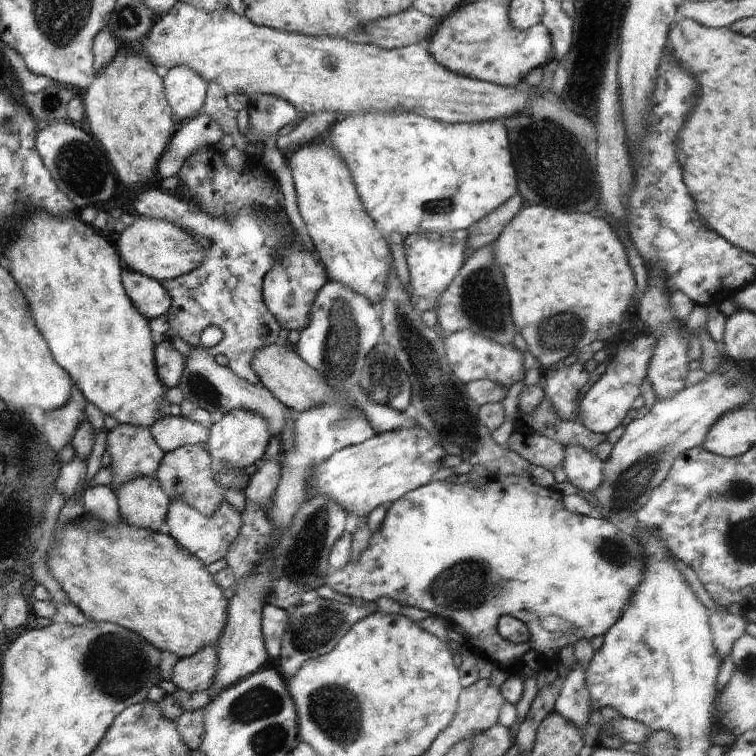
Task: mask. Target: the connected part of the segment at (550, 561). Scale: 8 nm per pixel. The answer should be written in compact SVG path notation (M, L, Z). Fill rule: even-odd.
M501 475L491 477L486 484L478 487L470 482L453 484L444 480L430 481L416 490L407 492L402 498L395 500L390 505L390 510L386 513L380 528L378 528L378 532L374 532L370 537L368 548L356 560L350 560L340 570L332 569L330 574L326 576L326 585L332 586L332 589L340 592L340 594L344 594L346 597L360 598L361 600L375 603L379 598L387 597L392 598L402 607L414 606L420 608L420 610L426 610L430 614L436 614L445 622L460 626L462 634L466 636L465 643L471 645L476 652L481 653L498 665L512 667L515 662L524 656L524 652L518 652L516 646L511 641L504 639L498 634L497 626L500 622L498 620L500 616L510 614L510 616L522 620L529 630L530 650L544 653L545 656L557 661L557 655L562 648L574 646L580 640L591 640L594 636L600 636L600 634L604 634L618 622L622 610L630 602L630 596L632 596L634 588L642 582L646 566L648 566L648 552L644 550L642 542L636 538L635 533L631 529L617 527L601 516L580 516L570 512L563 505L563 499L560 495L556 495L546 488L540 488L538 484L530 481L530 478L526 475Z

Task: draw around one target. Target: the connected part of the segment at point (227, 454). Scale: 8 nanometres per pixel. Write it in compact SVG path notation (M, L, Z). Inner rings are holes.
M236 408L226 413L219 422L216 422L208 429L207 452L214 462L222 462L228 466L244 468L252 466L266 454L268 442L272 440L270 428L266 420L252 408Z

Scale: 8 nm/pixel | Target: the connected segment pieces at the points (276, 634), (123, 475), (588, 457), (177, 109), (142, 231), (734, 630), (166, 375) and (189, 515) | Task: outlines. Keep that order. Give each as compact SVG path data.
M266 603L261 614L261 633L270 658L279 658L280 642L288 626L288 610Z
M120 423L107 434L107 450L112 457L114 478L110 486L134 480L154 478L165 452L156 444L150 427Z
M574 444L564 445L563 470L567 481L578 490L594 492L604 480L603 461L596 456L593 450L586 450Z
M188 66L162 72L164 94L178 123L200 114L209 84Z
M144 215L137 216L135 222L121 232L116 248L120 259L126 262L129 269L157 281L173 280L192 272L202 264L206 256L206 250L199 244L199 240L186 230L167 220L153 219Z
M721 607L710 610L709 622L714 636L714 648L720 658L726 658L731 654L734 642L745 632L743 621L739 615Z
M170 339L155 345L154 352L158 378L168 389L176 387L181 379L186 358L174 348Z
M176 500L170 503L164 530L180 546L186 548L190 554L201 560L202 564L208 566L212 562L216 562L216 560L226 556L228 548L232 546L232 543L238 536L241 524L241 511L230 505L227 501L222 502L218 506L216 513L208 518L208 516L202 516L200 512L196 512L194 508L190 508L186 502Z

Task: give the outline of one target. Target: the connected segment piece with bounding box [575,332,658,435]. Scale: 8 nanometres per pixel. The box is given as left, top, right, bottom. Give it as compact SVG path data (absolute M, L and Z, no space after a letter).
M651 332L643 333L628 343L626 348L619 348L608 361L605 372L595 382L580 402L580 414L575 420L592 432L608 434L624 420L632 409L635 398L641 394L640 387L647 378L649 362L656 346L656 336Z

